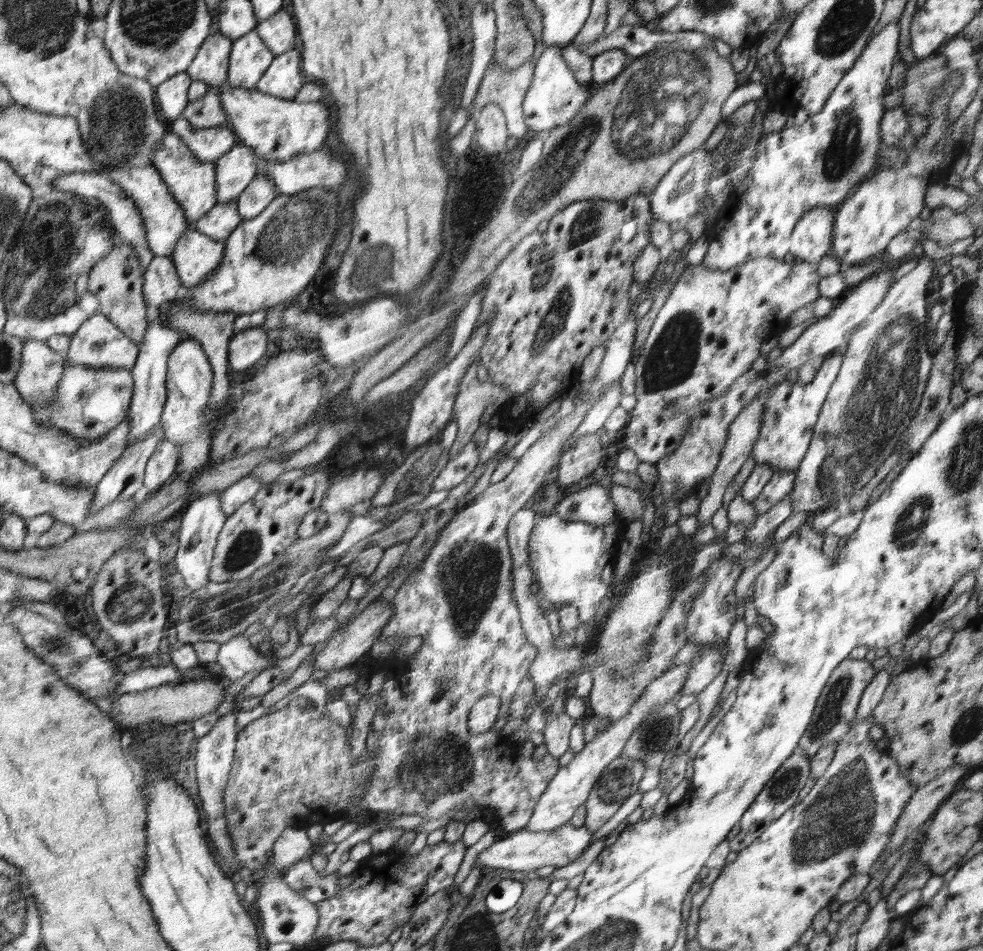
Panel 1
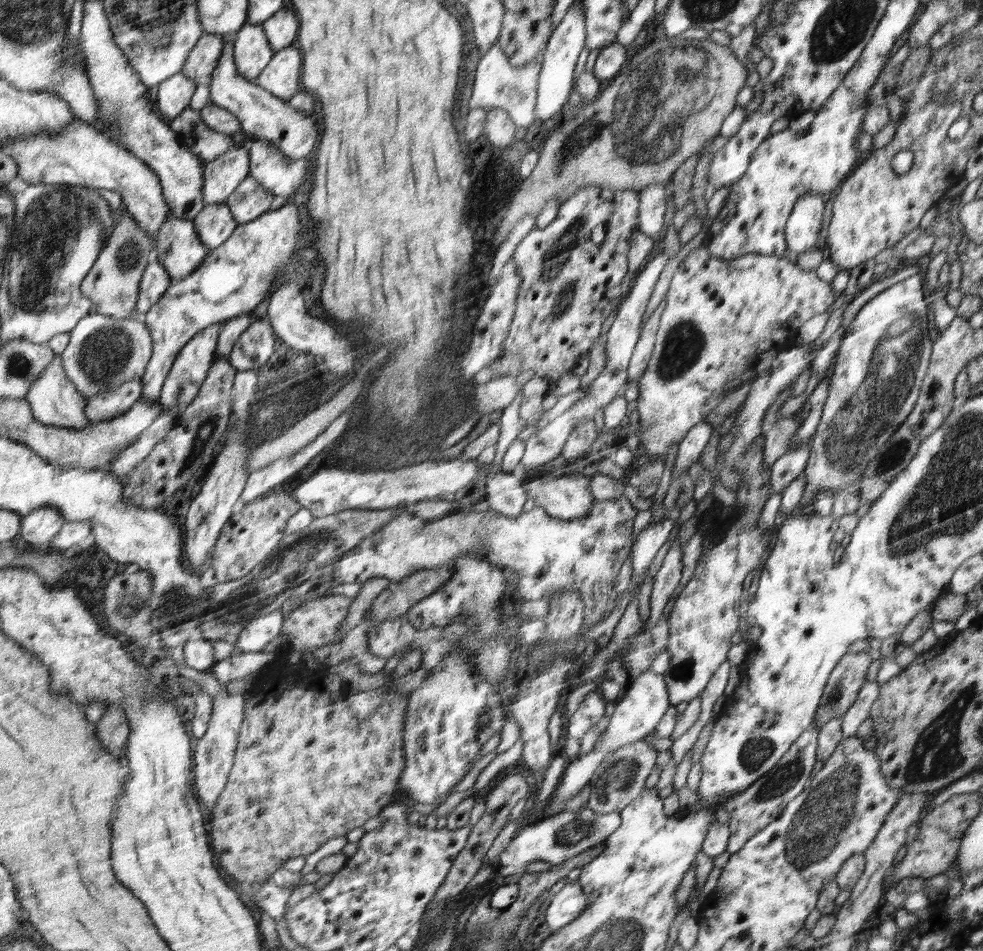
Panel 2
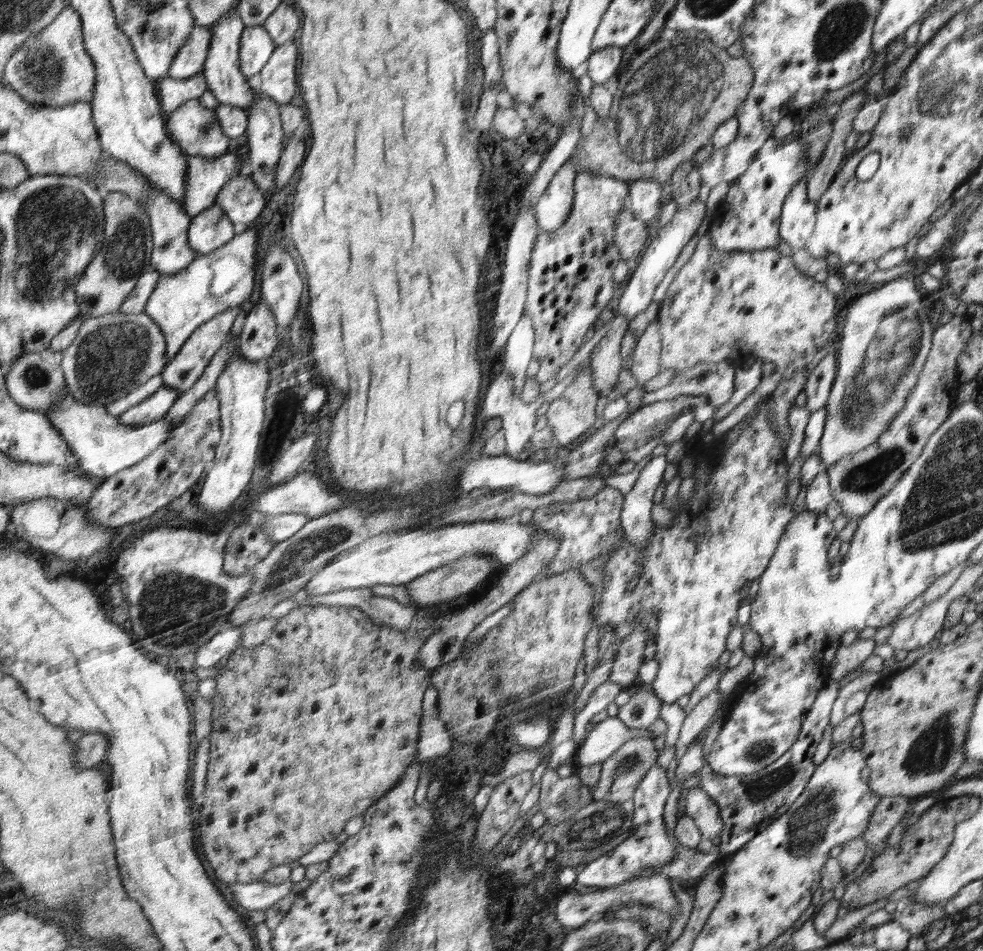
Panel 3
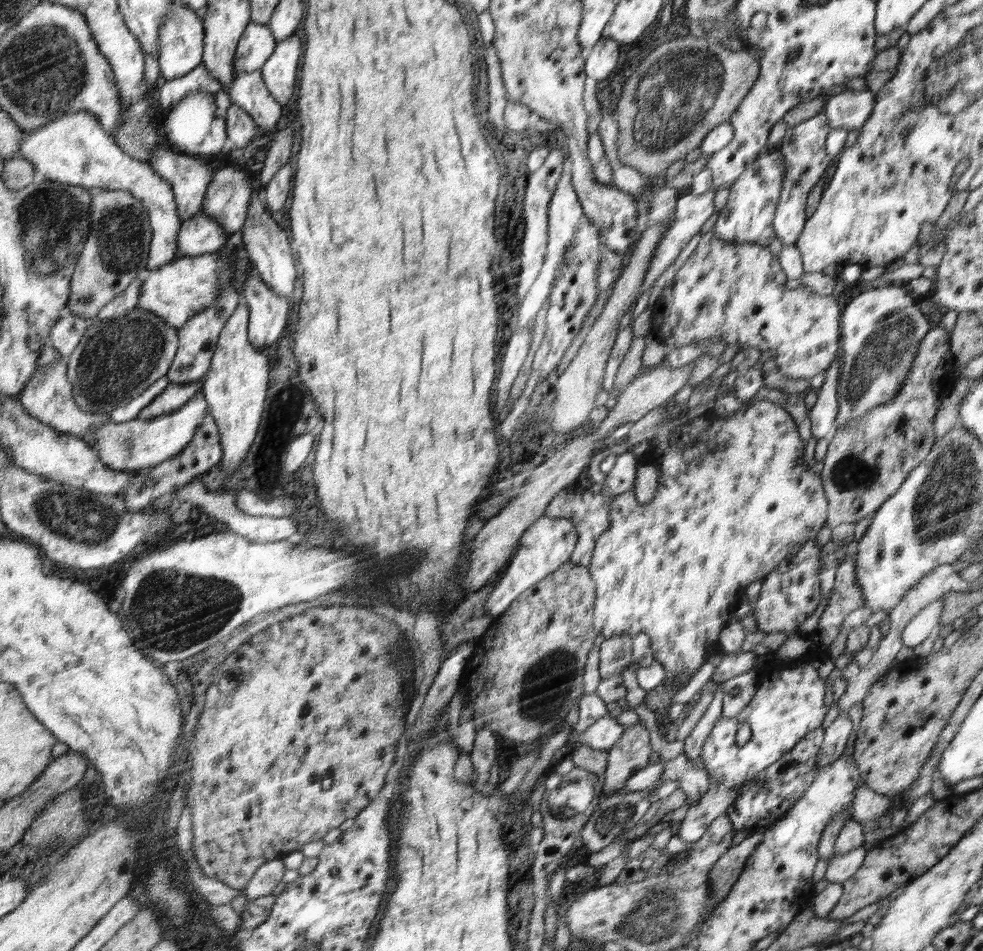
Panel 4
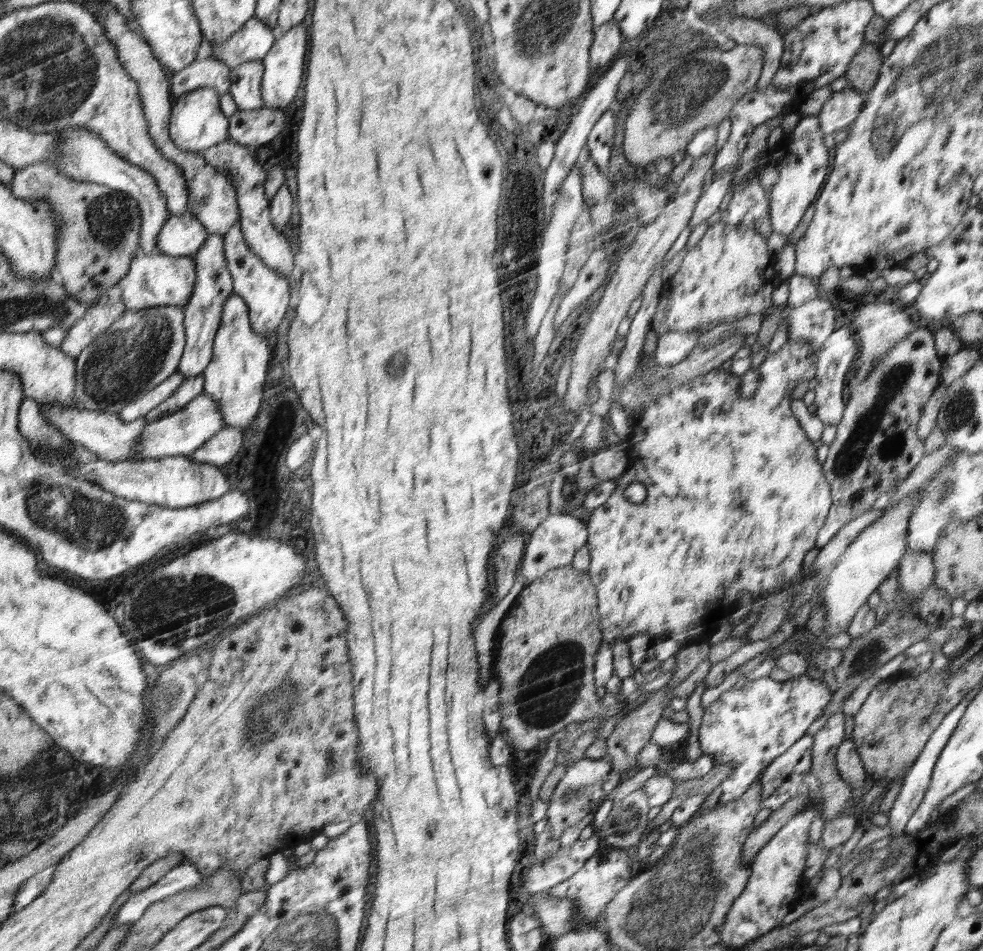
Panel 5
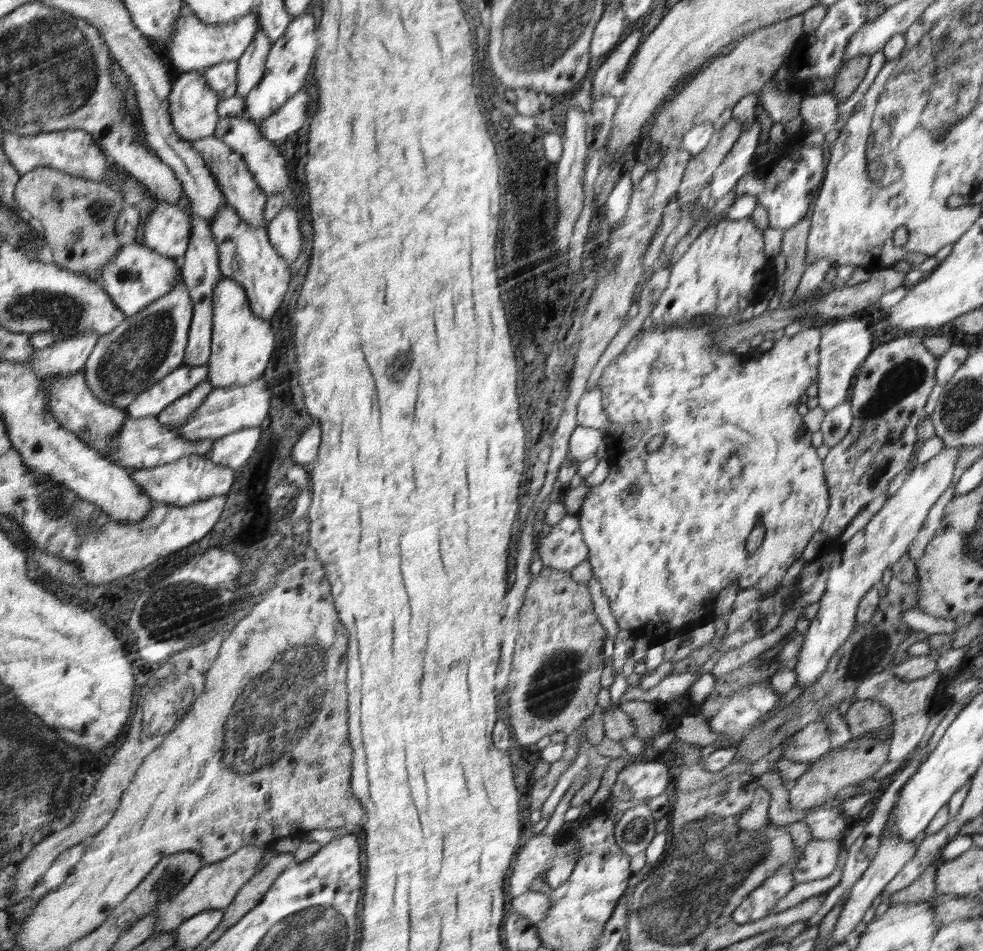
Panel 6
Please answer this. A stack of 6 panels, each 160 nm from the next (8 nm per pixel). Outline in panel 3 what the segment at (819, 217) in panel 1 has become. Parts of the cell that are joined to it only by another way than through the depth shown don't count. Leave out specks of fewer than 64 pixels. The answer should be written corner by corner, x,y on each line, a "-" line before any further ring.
808,176
799,179
783,204
782,224
779,226
779,235
784,244
790,248
790,252
805,248
804,243
811,237
815,228
815,221
818,220
818,207
807,194
807,179

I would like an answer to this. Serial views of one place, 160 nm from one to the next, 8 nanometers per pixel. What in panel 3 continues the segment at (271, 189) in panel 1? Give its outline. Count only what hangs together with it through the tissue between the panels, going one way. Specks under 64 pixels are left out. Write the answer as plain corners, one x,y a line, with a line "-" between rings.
238,173
231,178
216,197
215,204
222,207
226,216
232,221
235,234
244,232
248,225
254,220
258,220
260,213
266,208
267,193
263,192
255,185
251,175

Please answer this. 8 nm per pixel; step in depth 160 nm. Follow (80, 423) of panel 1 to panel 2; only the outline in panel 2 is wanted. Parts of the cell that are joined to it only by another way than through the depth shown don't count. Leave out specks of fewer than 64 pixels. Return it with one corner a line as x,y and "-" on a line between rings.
141,379
125,382
120,388
87,398
86,417
91,424
122,416
139,401
143,391

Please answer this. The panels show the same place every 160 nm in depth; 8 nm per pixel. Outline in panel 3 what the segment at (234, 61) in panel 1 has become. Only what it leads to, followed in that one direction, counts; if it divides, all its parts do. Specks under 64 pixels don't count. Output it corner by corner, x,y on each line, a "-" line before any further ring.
262,26
246,27
239,49
239,62
243,74
250,81
264,68
278,45

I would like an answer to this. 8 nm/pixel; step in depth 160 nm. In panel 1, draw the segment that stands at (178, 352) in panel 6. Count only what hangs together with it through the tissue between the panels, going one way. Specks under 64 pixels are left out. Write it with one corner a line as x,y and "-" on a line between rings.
97,312
82,324
82,328
71,335
71,341
66,351
66,363
69,365
80,365
97,369
112,367
113,369
132,370
136,362
138,362
142,348
134,339
128,338
107,315

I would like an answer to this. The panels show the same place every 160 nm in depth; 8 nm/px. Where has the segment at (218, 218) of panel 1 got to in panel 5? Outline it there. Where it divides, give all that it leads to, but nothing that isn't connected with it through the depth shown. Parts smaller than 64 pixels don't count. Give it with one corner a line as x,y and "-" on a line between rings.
190,213
170,216
159,234
160,252
173,257
193,256
205,245
209,232

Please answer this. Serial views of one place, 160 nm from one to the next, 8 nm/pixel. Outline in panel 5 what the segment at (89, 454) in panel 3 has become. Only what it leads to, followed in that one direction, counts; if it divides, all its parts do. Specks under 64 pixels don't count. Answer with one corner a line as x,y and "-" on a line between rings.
202,392
178,412
156,420
156,422
148,423
137,438
135,450
137,450
140,461
189,455
202,448
210,438
216,436
224,428
226,428
226,418
223,418
220,402

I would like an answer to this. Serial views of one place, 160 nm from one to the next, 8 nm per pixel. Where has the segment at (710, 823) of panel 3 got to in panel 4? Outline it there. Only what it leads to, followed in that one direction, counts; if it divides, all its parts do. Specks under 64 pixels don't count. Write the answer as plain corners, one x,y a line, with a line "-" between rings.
685,751
664,763
662,783
671,780
679,782
679,788
686,793
685,804
688,806
693,806
695,802
701,800
711,786
708,770
694,767
694,763
685,755

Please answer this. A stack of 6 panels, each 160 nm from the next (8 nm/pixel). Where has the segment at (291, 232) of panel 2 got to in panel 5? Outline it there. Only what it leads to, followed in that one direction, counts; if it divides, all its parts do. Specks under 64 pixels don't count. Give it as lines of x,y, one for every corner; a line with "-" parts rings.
139,252
131,262
127,275
120,279
121,299
127,310
143,310
156,306
185,306
191,300
198,282
193,256
173,257
162,252
146,254

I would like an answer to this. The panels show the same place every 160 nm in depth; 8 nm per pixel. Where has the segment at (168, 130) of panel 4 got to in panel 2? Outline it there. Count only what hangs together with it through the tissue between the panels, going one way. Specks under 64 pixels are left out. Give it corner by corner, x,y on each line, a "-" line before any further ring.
209,84
198,85
189,107
171,120
171,129
180,137
184,147
193,151
205,162
222,156
232,146
230,136
212,130
199,113
203,106
211,102
209,92

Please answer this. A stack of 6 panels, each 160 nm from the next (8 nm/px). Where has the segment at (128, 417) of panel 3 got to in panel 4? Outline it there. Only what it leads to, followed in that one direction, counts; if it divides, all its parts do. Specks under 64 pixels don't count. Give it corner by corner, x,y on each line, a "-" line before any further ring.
202,380
182,385
169,384
146,408
140,411
137,418
153,419
174,412
196,396
202,386

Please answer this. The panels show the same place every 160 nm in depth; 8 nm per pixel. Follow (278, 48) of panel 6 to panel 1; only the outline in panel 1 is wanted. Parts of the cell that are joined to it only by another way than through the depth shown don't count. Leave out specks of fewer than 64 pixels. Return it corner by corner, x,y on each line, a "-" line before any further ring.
298,47
275,56
255,89
288,100
297,97
303,89

